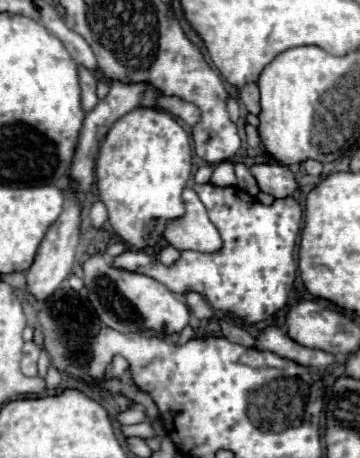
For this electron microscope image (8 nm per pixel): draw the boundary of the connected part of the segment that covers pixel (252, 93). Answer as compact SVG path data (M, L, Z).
M246 83L244 87L240 87L240 101L244 103L244 107L258 115L260 113L260 95L258 95L258 85L256 83Z

